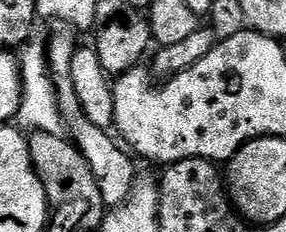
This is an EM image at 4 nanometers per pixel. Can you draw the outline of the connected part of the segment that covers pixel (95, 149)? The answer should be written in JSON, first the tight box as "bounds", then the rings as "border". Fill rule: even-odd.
{"bounds":[45,35,137,208],"border":[[[55,35],[51,39],[51,44],[46,44],[45,50],[47,53],[47,65],[50,67],[51,80],[58,95],[60,113],[66,120],[66,130],[69,135],[71,131],[72,136],[70,135],[70,138],[85,157],[85,161],[97,181],[97,189],[101,189],[101,201],[104,208],[122,207],[127,202],[129,193],[133,189],[137,178],[137,172],[135,172],[136,160],[126,150],[123,150],[124,152],[119,151],[120,144],[114,138],[111,140],[107,136],[110,134],[104,128],[93,125],[93,121],[83,118],[83,110],[77,101],[77,89],[71,76],[75,68],[77,43],[74,43],[67,35]]]}

